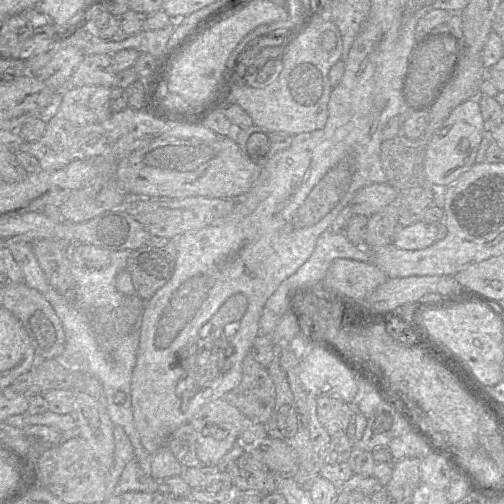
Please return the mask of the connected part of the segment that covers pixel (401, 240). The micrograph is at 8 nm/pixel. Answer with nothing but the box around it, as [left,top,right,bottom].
[392,220,437,250]

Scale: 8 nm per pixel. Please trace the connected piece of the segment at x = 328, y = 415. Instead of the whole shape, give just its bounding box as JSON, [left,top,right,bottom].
[316,396,358,437]

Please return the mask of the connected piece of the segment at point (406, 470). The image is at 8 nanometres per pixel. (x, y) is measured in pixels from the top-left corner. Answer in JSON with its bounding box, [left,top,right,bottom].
[384,458,421,502]

